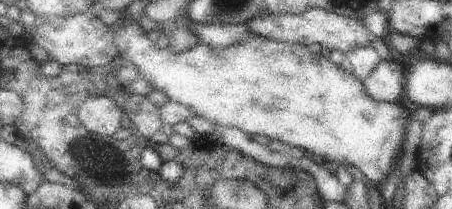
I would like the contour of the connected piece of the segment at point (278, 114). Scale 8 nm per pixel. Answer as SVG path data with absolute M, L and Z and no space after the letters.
M127 17L121 19L121 22L122 25L119 26L115 32L119 57L122 57L126 64L134 65L139 71L140 78L147 80L153 89L162 91L169 100L190 107L196 116L212 121L212 123L217 125L236 127L244 131L247 135L261 135L272 140L287 143L290 146L305 150L307 154L315 156L322 161L334 162L336 165L344 164L346 167L355 167L359 169L368 180L372 181L376 187L381 187L386 182L388 175L392 174L394 165L398 163L398 158L402 153L402 145L404 145L404 136L406 135L406 131L408 131L408 127L411 125L408 109L406 109L404 105L400 105L400 101L390 103L372 99L358 76L353 73L346 73L346 71L334 65L329 59L326 59L326 57L310 51L308 45L279 41L278 39L271 39L270 37L255 34L250 35L250 39L248 39L246 43L234 43L234 45L230 45L230 47L210 47L210 45L204 45L204 43L200 42L197 47L192 50L186 49L186 51L178 51L178 49L172 46L169 40L161 38L158 42L150 41L145 34L148 31L142 29L140 26L142 23L131 21Z

